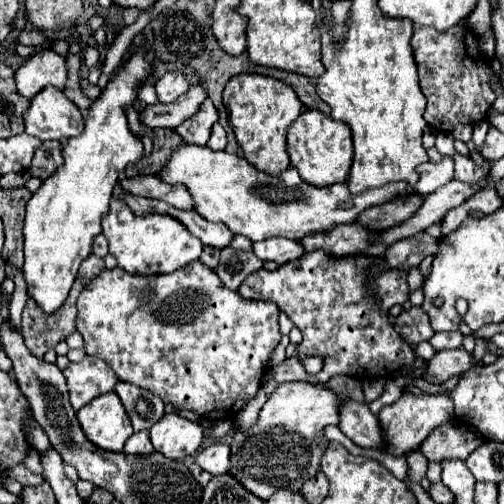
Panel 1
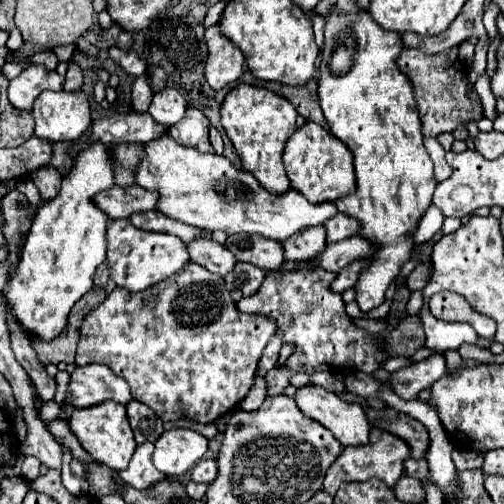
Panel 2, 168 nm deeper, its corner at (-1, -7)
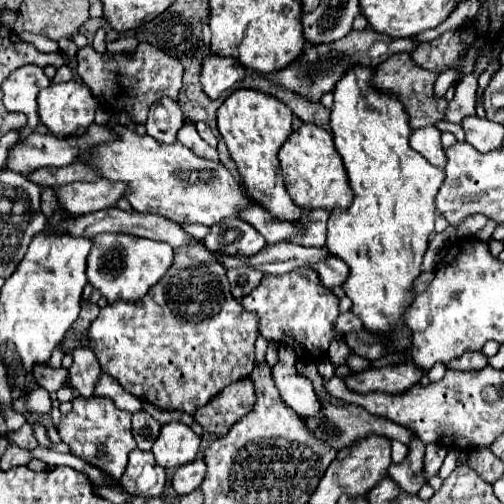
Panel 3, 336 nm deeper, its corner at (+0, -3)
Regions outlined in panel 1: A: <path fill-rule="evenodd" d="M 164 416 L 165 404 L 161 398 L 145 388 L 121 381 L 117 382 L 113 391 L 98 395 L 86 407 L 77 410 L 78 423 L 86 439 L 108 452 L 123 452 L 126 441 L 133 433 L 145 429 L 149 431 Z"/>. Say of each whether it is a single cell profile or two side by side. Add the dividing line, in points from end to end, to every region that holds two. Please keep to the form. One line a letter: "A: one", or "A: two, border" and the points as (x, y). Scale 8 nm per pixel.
A: two, border (113, 390), (125, 409), (133, 432)

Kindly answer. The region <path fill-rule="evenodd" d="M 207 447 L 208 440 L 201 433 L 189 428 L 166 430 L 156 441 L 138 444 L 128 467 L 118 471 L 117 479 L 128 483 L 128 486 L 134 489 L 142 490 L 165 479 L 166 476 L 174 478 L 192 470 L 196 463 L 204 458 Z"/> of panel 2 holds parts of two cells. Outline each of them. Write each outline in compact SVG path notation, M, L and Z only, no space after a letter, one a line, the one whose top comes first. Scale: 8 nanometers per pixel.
M189 428L166 430L154 441L153 463L169 477L187 473L207 453L208 440Z
M154 442L138 444L126 469L118 471L117 479L134 489L142 490L166 478L153 463Z

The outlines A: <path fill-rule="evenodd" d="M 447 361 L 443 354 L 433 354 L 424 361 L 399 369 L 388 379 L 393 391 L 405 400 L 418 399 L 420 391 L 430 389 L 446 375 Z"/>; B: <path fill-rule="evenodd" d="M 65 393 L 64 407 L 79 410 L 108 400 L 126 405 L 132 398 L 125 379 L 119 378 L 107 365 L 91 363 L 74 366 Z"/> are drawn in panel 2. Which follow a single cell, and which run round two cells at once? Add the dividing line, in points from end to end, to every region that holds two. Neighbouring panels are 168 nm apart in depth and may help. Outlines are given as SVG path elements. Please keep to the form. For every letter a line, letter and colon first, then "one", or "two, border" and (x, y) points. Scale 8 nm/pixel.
A: one
B: one

